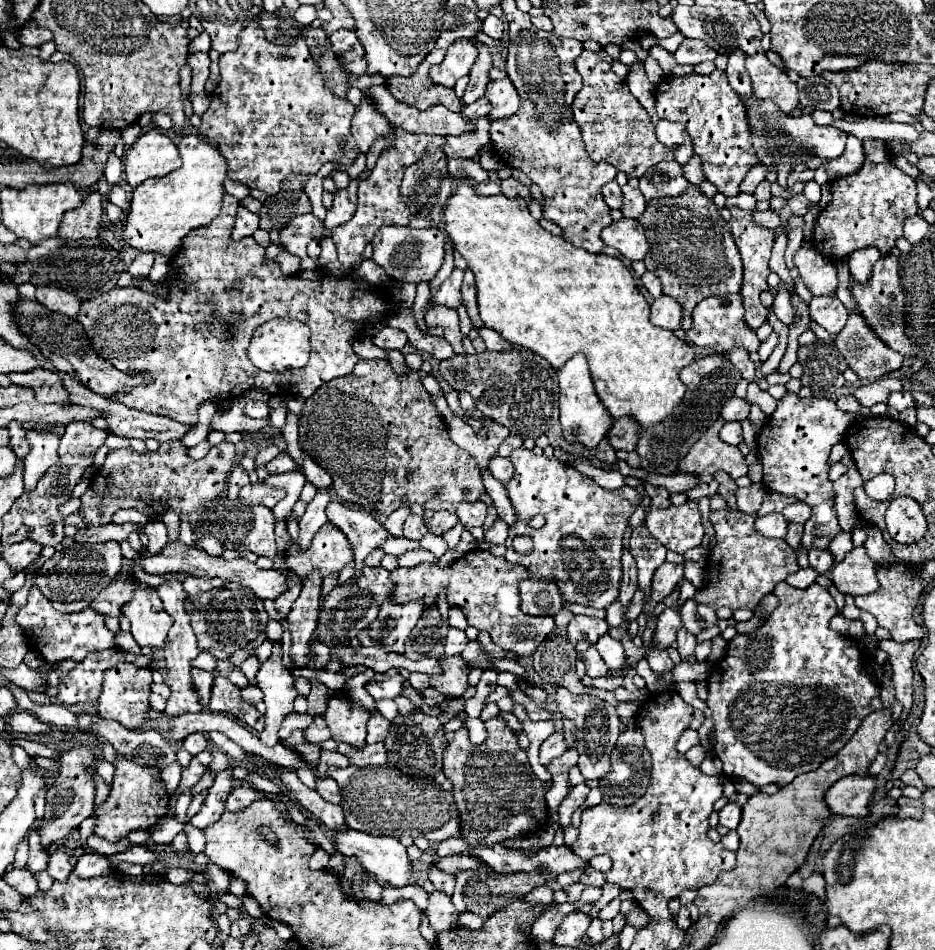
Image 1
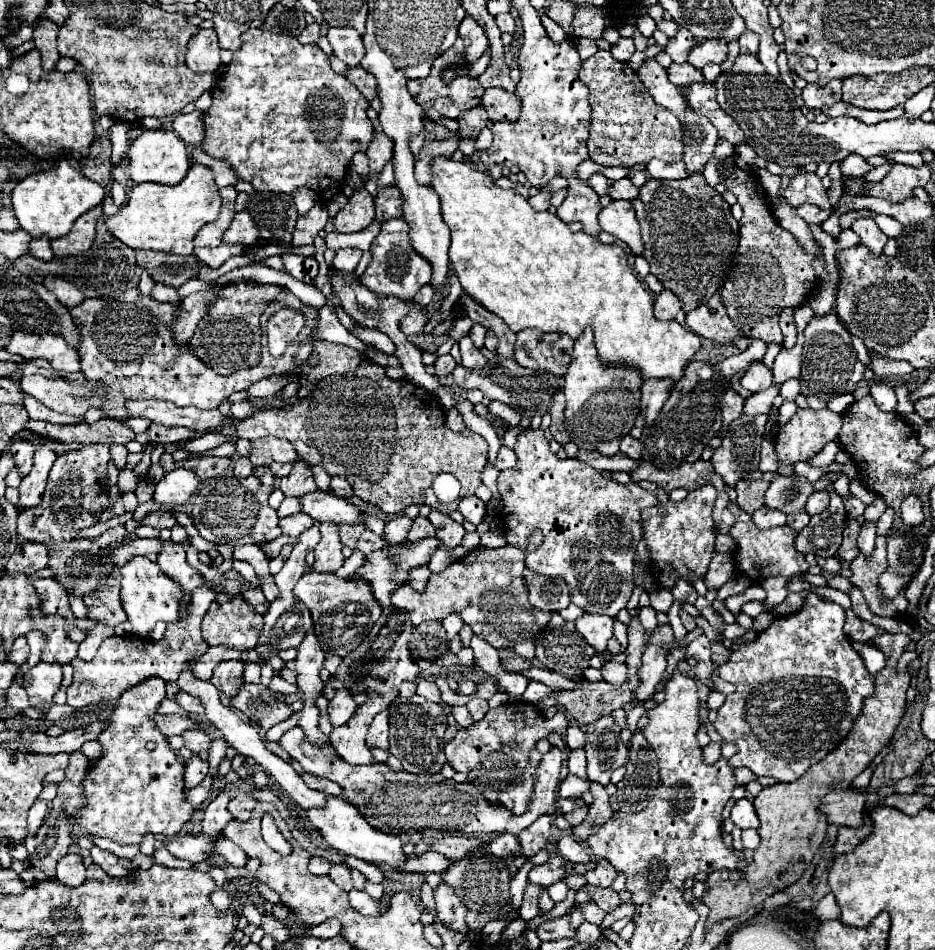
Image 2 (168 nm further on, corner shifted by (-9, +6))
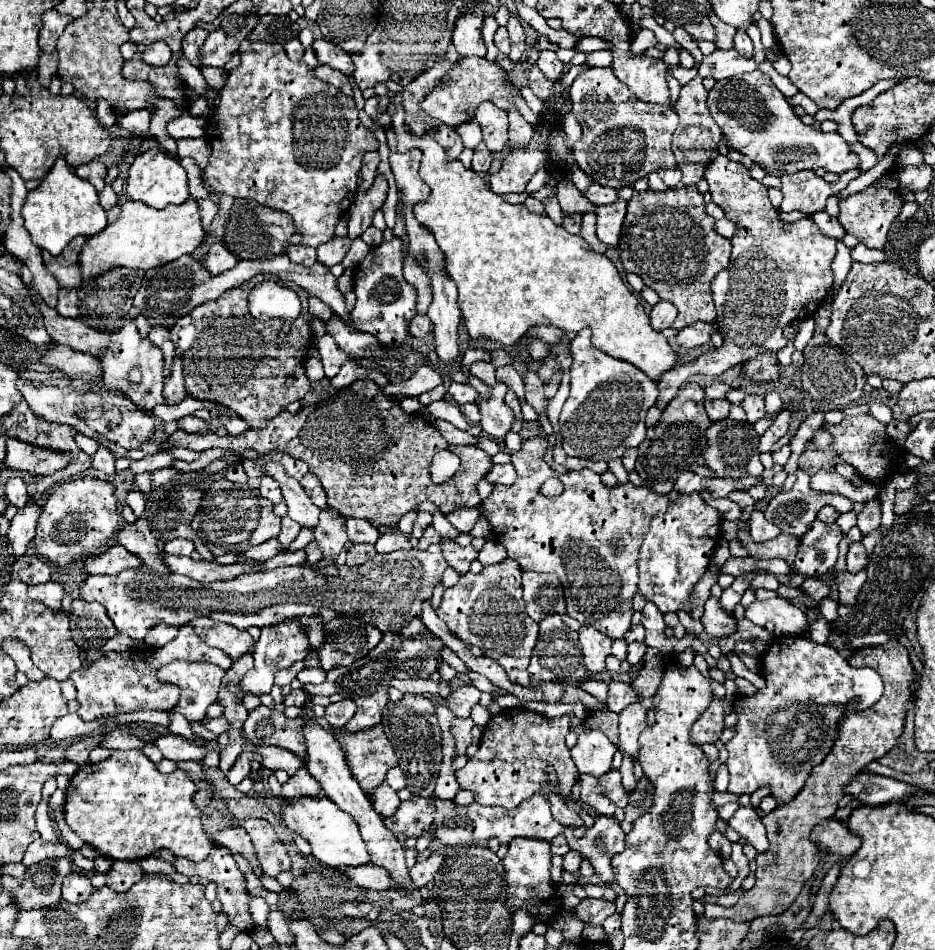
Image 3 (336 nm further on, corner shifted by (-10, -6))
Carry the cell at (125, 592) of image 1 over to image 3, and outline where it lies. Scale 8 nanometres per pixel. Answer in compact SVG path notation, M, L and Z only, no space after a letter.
M83 598L71 604L71 636L79 648L101 648L109 638L117 634L107 610L99 602L87 602Z

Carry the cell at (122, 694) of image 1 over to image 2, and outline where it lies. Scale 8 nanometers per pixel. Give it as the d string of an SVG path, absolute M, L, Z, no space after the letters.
M148 678L142 684L124 692L112 712L110 726L98 736L102 744L102 756L90 766L84 786L84 806L74 814L74 822L92 836L110 838L118 844L140 844L146 834L164 834L176 836L182 826L192 820L196 812L194 806L186 800L184 792L184 762L178 760L178 754L170 750L164 740L164 734L158 732L156 724L150 720L150 714L156 712L158 704L166 698L166 684L160 678Z

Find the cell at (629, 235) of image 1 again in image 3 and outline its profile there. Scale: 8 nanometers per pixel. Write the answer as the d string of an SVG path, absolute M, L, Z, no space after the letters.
M619 200L611 206L597 206L597 238L607 246L617 248L621 242L621 228L627 212L627 202Z

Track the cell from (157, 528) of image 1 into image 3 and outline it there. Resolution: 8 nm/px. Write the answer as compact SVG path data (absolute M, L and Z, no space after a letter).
M173 540L173 542L167 542L163 550L167 554L175 554L175 556L191 556L195 546L191 540Z

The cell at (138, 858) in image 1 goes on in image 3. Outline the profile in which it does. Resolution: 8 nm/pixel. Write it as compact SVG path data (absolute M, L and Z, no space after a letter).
M213 846L209 856L203 860L203 862L191 862L187 858L175 858L173 866L185 874L185 876L201 876L203 880L211 880L217 884L217 898L221 900L223 904L223 912L229 916L229 922L235 924L241 932L247 932L253 928L253 920L251 920L251 914L249 914L249 896L247 896L247 890L245 890L245 876L243 872L237 868L235 864L235 858L231 856L229 848L225 846Z

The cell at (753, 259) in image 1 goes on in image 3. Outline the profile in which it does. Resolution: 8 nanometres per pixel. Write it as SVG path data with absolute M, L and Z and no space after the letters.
M719 154L711 166L707 166L705 180L709 182L713 202L717 194L717 204L725 210L725 216L737 224L737 232L731 238L731 262L711 284L717 308L717 326L725 344L693 362L679 364L677 370L669 370L657 384L659 398L655 406L659 410L667 408L681 384L693 374L719 376L727 368L763 352L783 350L787 344L783 328L795 320L813 316L833 286L831 260L837 252L837 240L819 234L819 228L811 218L791 224L791 230L779 230L779 226L775 226L777 210L767 198L767 188L751 178L749 170L741 162L733 162L727 156Z

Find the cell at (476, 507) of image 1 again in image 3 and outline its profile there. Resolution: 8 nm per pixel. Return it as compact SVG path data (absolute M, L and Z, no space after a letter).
M459 508L455 512L451 512L447 516L447 520L459 530L459 532L471 532L471 528L475 526L479 518L479 510L477 508Z

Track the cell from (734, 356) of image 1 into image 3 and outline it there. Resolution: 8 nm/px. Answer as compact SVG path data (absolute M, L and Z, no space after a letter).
M749 394L743 404L741 404L747 412L747 422L749 424L755 424L759 418L765 416L765 400L763 396L757 396L757 394Z

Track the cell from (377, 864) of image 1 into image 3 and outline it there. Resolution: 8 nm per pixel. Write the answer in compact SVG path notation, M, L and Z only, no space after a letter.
M297 798L289 808L283 808L283 820L291 830L297 830L311 844L313 856L325 866L365 866L369 864L369 852L361 838L357 822L339 810L329 798Z

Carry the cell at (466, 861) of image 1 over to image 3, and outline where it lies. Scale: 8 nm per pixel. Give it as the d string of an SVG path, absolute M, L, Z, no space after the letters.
M375 864L349 868L345 874L351 878L351 882L355 882L357 886L363 886L363 888L371 888L371 890L393 890L393 888L397 888L397 882L393 880L393 876Z

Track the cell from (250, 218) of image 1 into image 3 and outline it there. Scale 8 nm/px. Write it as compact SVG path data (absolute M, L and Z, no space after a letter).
M215 242L209 252L207 252L207 262L201 262L211 274L219 274L223 270L229 270L233 268L235 264L239 262L239 258L227 250L227 244L225 242Z

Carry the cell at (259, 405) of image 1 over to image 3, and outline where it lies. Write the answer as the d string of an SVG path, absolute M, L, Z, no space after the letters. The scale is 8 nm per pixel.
M229 414L229 416L223 416L221 418L221 422L223 422L223 426L227 428L227 432L231 434L231 436L239 436L239 434L243 434L249 426L247 426L247 422L241 418L241 416L237 416L237 414Z

